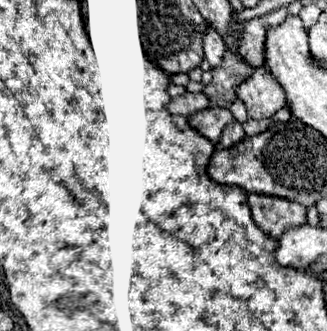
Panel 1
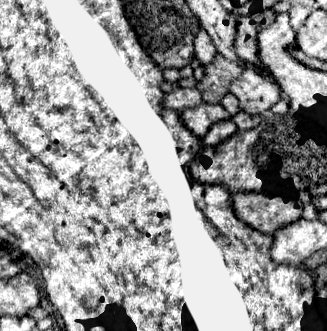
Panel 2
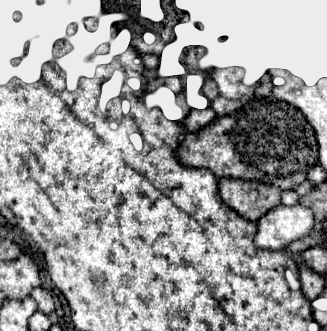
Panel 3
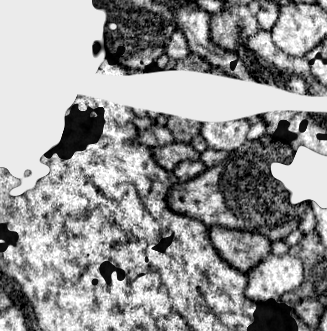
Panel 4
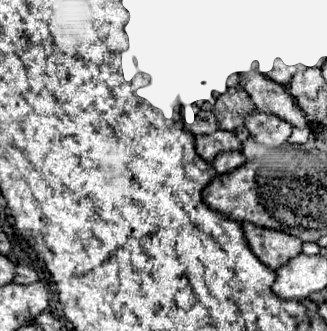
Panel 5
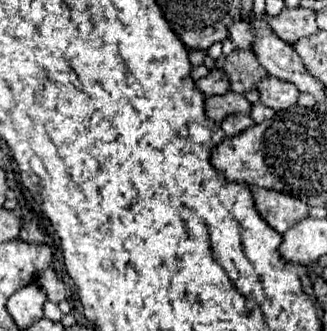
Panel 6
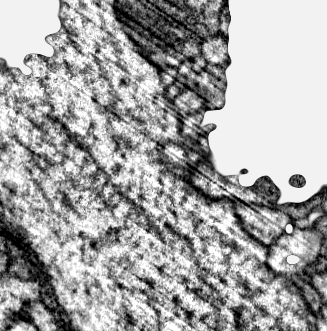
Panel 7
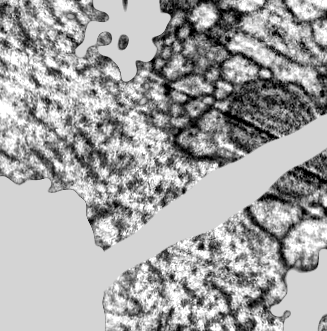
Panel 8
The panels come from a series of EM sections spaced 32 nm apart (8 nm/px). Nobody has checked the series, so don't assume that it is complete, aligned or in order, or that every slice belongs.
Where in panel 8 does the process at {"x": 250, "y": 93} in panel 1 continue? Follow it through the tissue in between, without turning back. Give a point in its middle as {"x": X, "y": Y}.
{"x": 238, "y": 70}

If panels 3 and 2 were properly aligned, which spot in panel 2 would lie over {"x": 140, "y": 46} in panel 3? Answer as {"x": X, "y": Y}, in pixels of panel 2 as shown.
{"x": 164, "y": 59}

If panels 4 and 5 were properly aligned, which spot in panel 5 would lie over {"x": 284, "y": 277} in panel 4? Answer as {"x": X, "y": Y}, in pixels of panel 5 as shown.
{"x": 309, "y": 276}

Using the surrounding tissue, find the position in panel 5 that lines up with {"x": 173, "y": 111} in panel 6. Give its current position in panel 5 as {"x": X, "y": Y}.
{"x": 167, "y": 150}

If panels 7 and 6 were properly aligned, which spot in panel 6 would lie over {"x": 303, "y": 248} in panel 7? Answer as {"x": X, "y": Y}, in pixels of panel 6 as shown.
{"x": 319, "y": 239}

